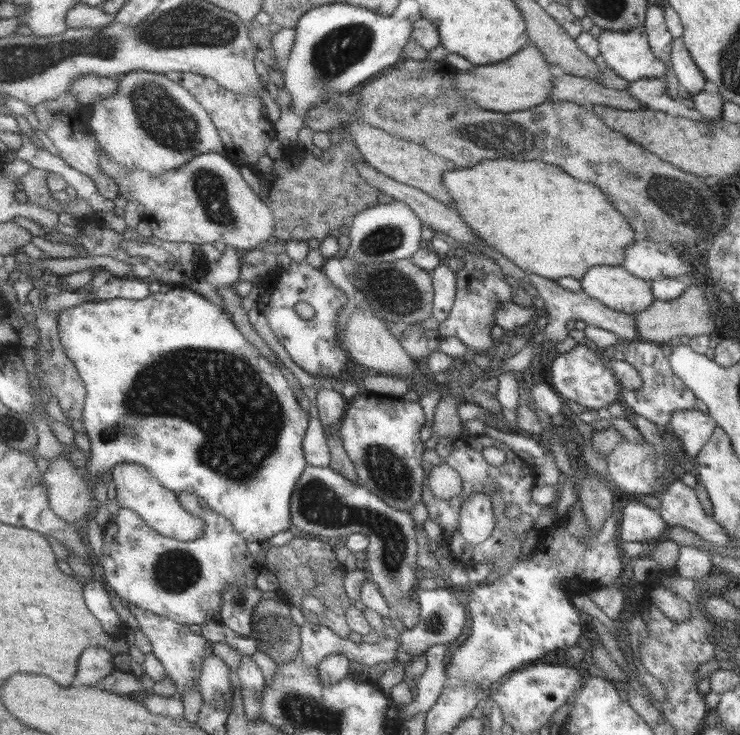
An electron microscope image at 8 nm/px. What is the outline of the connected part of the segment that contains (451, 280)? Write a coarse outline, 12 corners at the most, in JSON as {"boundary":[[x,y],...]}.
{"boundary":[[438,264],[431,272],[431,318],[445,320],[455,296],[455,272]]}

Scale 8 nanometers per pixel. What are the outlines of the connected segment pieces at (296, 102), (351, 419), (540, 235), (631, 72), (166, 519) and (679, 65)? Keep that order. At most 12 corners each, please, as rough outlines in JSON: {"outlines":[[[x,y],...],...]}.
{"outlines":[[[349,3],[297,26],[292,108],[349,93],[401,60],[409,19]],[[360,392],[338,427],[358,484],[406,513],[425,485],[418,402]],[[541,161],[442,174],[469,228],[557,280],[623,262],[635,231]],[[642,24],[603,29],[599,62],[627,82],[664,78]],[[137,463],[112,470],[119,506],[170,540],[197,541],[207,523]],[[680,38],[670,63],[680,89],[689,95],[709,88]]]}

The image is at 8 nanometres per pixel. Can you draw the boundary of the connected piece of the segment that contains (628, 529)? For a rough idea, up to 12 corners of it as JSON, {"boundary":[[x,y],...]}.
{"boundary":[[627,502],[619,524],[620,543],[663,536],[656,510]]}

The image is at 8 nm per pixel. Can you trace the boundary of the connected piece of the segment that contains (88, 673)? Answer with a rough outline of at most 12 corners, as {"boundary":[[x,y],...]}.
{"boundary":[[91,646],[79,660],[81,684],[100,687],[116,670],[112,652]]}

